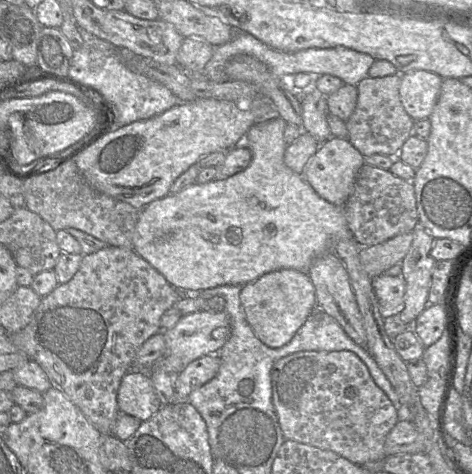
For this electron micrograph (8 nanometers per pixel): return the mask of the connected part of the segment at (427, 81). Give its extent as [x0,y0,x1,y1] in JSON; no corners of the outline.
[401,70,442,121]

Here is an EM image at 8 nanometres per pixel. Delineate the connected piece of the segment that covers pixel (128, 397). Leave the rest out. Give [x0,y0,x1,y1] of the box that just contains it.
[118,370,161,421]

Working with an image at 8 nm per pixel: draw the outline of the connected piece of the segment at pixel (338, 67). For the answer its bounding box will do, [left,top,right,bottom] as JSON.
[200,31,375,86]

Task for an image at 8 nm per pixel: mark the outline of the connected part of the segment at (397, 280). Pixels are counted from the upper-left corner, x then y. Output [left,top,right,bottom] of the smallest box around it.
[372,275,406,318]

